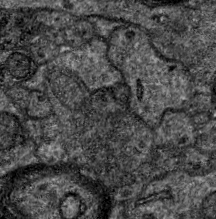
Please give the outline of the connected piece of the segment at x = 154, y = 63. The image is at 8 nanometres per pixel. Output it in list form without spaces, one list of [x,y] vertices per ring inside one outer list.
[[[135,25],[115,29],[107,40],[107,57],[121,72],[129,88],[127,106],[151,129],[156,128],[168,110],[185,110],[196,92],[196,83],[179,62],[162,57],[153,47],[150,34]]]

